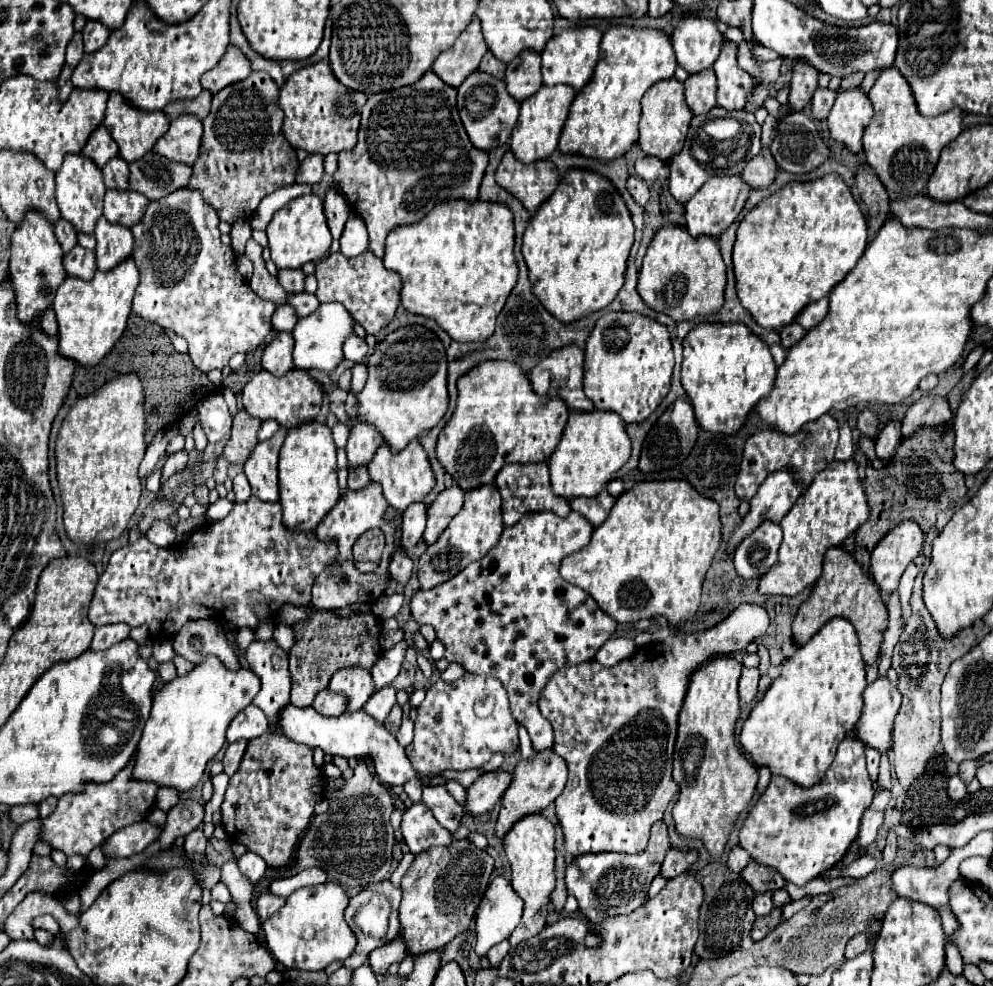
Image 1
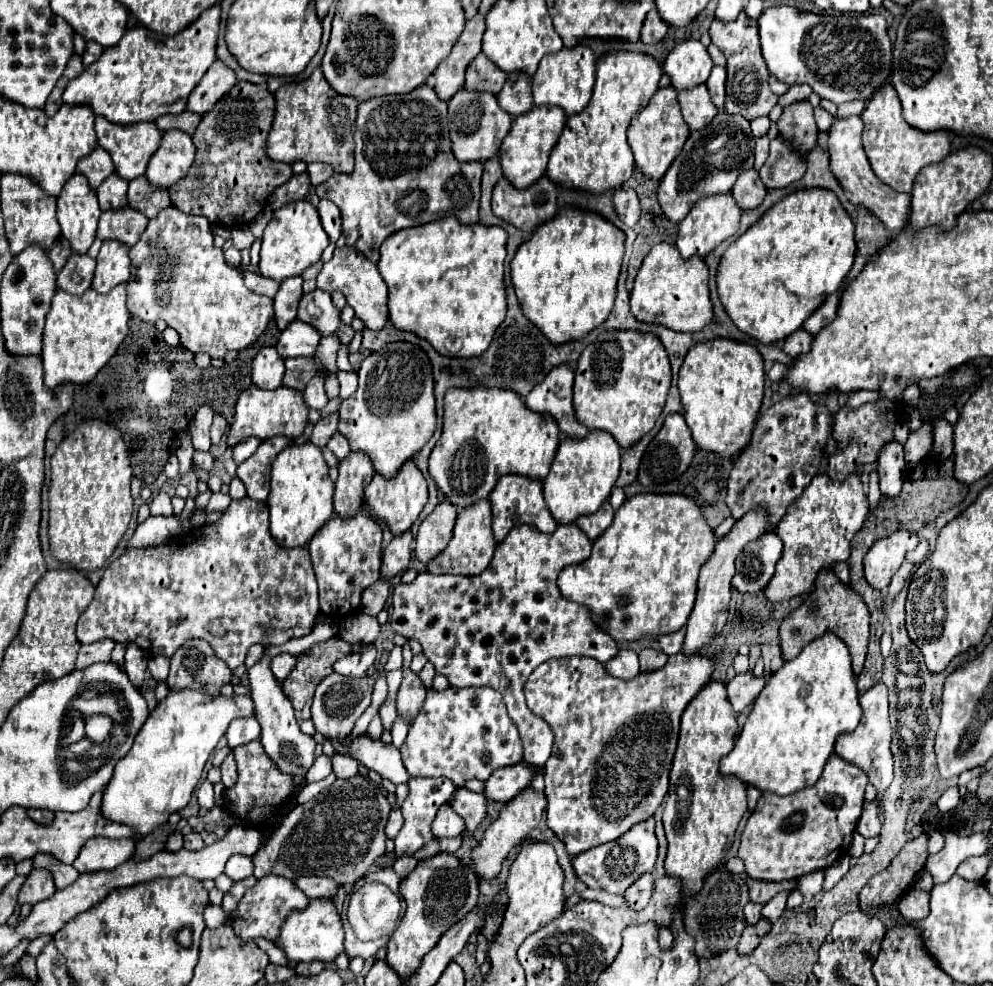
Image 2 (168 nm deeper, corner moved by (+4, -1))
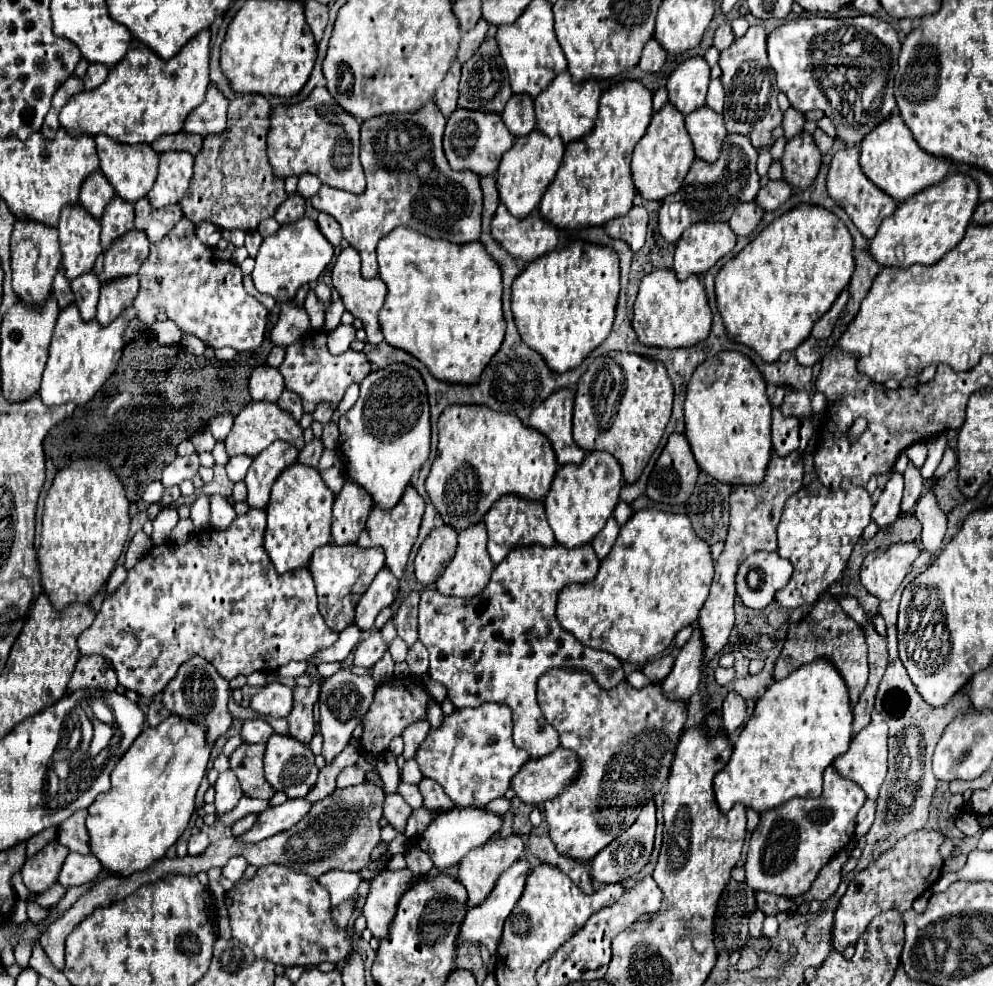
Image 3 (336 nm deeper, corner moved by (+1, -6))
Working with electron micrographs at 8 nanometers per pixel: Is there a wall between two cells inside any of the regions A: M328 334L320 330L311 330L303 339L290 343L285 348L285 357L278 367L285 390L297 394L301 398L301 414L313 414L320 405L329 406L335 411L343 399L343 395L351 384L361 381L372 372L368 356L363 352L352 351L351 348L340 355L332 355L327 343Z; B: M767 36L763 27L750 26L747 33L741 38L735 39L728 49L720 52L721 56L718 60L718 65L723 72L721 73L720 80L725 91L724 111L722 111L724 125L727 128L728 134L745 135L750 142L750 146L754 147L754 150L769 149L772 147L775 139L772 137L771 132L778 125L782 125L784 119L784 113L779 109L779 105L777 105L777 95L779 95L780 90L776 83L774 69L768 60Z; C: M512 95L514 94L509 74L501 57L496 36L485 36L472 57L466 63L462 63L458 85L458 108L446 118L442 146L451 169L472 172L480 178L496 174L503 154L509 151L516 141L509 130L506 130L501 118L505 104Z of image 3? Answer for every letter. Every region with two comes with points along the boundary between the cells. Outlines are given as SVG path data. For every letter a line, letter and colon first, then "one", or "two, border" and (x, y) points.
A: one
B: one
C: two, border (458, 108), (484, 110), (500, 114)

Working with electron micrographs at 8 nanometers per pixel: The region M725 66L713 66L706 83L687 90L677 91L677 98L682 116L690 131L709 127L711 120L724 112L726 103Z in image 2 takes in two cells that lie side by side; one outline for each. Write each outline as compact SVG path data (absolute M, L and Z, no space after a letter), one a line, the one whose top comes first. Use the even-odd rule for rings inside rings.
M713 66L710 77L707 78L705 86L712 97L712 102L717 106L718 111L724 112L726 103L726 78L725 66Z
M705 83L677 91L677 98L682 116L690 127L690 131L708 128L711 120L720 112L712 102Z

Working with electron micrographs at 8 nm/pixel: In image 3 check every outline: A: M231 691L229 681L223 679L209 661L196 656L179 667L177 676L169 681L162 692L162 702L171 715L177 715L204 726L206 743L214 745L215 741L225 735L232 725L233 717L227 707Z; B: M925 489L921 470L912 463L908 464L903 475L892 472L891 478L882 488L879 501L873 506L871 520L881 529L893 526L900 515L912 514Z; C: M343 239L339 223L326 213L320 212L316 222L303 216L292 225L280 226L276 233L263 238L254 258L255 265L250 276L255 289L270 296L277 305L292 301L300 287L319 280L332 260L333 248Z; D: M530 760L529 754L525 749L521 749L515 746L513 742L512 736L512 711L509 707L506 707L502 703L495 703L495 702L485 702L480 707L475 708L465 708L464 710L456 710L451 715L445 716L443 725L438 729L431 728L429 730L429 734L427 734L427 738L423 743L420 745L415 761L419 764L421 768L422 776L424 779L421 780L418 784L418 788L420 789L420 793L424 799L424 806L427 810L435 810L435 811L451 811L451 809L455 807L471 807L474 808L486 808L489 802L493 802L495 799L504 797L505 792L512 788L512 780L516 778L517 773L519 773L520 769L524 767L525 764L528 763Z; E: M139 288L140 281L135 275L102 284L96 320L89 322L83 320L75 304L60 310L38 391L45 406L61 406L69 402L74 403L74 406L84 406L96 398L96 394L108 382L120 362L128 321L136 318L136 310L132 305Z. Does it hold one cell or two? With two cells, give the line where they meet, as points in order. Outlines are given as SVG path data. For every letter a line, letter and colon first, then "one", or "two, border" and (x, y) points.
A: one
B: two, border (903, 475), (902, 496), (899, 504), (900, 514)
C: two, border (316, 222), (317, 228), (334, 246)
D: two, border (424, 778), (432, 778), (456, 806)
E: two, border (131, 308), (127, 308), (104, 326), (95, 320)

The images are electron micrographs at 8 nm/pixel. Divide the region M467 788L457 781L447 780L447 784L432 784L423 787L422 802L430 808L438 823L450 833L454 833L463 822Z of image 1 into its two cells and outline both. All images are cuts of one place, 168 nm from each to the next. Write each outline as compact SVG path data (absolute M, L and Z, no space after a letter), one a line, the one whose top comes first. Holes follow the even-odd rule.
M447 780L447 784L445 785L446 789L450 791L450 794L454 796L456 802L458 804L462 804L463 807L466 805L466 798L467 798L467 788L464 788L460 783L457 781Z
M432 784L423 787L422 800L430 808L438 823L450 833L454 833L463 822L465 808L458 804L454 796L443 785Z

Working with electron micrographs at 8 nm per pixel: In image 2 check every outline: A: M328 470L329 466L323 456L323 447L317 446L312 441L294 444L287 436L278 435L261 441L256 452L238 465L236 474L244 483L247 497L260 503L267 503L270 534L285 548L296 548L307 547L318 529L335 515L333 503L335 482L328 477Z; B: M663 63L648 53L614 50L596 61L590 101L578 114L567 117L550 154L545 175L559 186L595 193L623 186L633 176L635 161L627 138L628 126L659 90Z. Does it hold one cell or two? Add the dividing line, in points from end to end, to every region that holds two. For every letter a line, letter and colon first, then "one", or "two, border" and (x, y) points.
A: two, border (291, 441), (271, 462), (270, 489), (267, 495), (267, 502)
B: one

